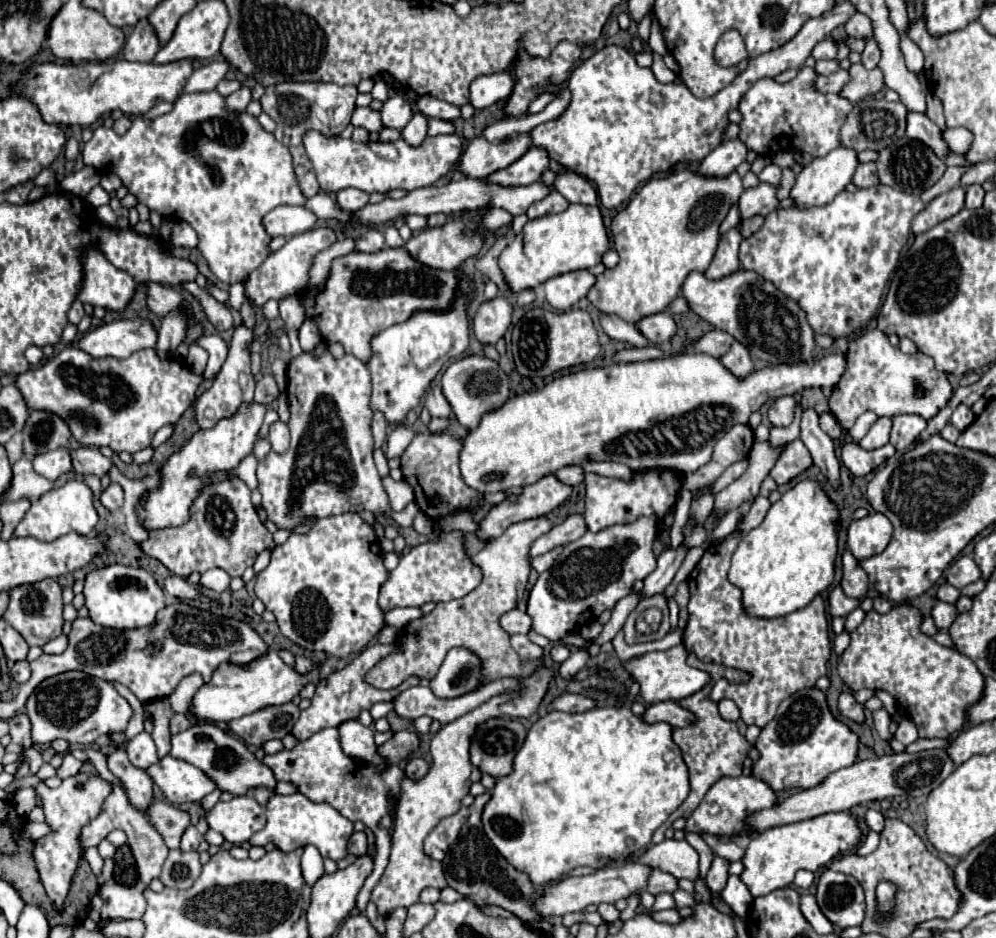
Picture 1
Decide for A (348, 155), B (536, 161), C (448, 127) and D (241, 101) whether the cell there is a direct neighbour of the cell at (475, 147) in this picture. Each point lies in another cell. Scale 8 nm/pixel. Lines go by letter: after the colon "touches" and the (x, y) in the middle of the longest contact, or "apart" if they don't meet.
A: touches (460, 156)
B: touches (511, 163)
C: apart
D: apart

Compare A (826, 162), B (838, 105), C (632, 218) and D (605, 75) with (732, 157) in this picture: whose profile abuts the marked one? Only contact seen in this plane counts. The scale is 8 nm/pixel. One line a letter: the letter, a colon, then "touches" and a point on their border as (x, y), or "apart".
A: apart
B: touches (743, 143)
C: touches (715, 176)
D: touches (711, 151)

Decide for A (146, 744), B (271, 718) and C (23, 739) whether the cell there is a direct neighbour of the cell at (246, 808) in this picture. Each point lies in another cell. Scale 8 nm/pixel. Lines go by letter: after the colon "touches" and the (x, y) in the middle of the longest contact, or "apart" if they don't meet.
A: apart
B: apart
C: apart

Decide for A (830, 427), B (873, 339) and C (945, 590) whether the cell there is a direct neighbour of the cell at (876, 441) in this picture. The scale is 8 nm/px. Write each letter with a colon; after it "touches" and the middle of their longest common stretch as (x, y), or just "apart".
A: apart
B: touches (885, 416)
C: apart

